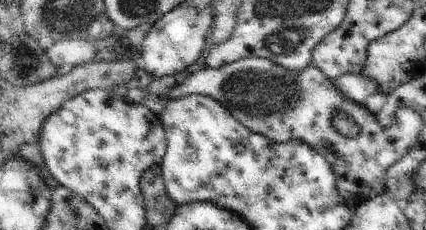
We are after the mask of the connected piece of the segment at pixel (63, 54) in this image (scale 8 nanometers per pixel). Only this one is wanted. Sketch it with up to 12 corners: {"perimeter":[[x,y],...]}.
{"perimeter":[[57,39],[45,52],[58,68],[94,62],[95,42]]}

